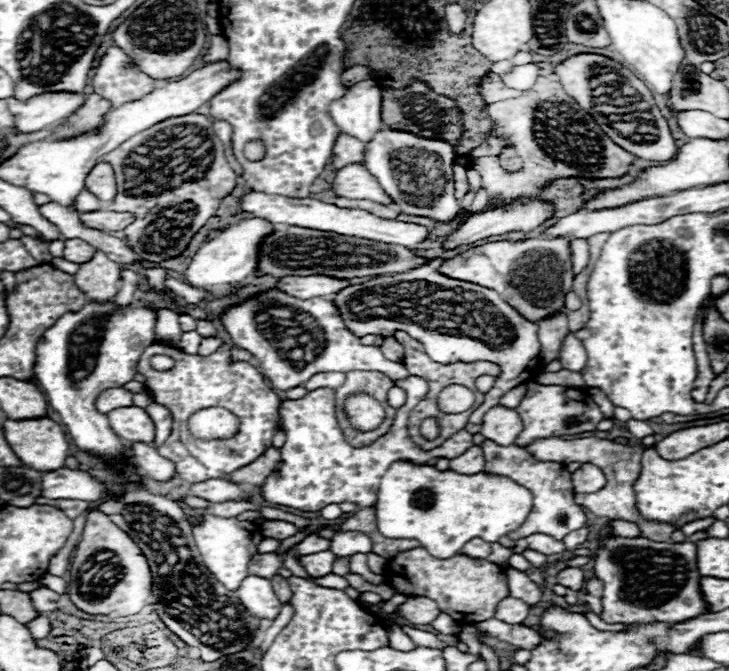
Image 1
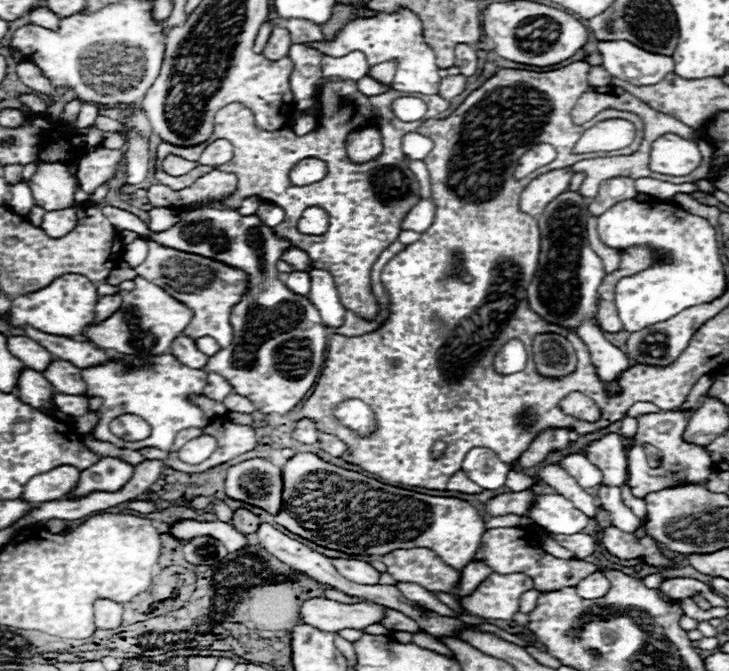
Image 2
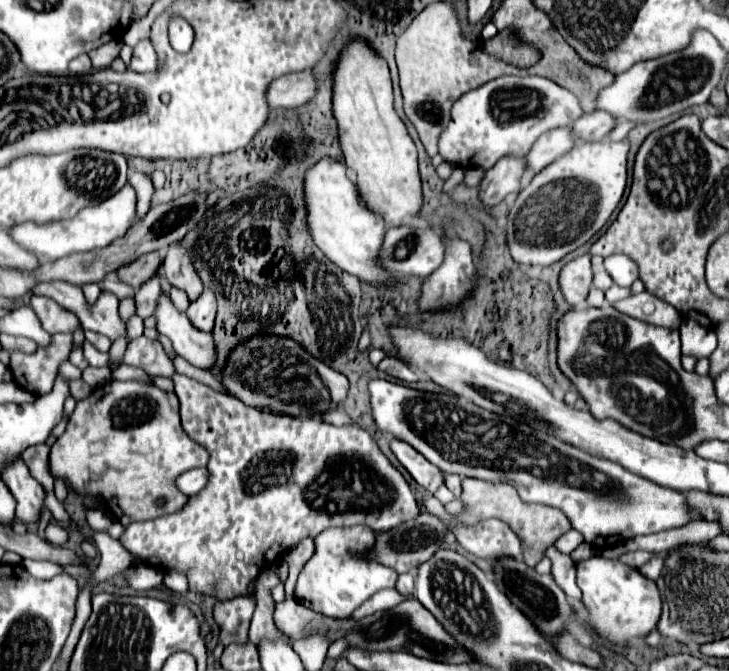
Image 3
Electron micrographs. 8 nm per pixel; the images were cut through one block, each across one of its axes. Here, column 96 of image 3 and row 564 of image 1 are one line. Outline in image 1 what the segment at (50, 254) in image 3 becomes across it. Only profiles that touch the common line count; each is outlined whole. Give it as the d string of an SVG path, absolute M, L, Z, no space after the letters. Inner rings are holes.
M204 514L204 524L194 528L194 540L208 572L212 572L228 590L236 590L240 582L248 576L248 564L252 554L256 554L262 534L258 526L252 522L240 522L236 518L220 518L214 514Z

